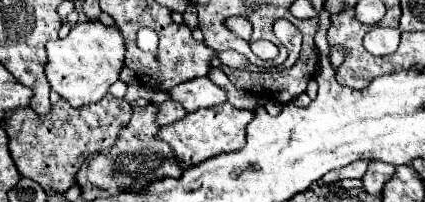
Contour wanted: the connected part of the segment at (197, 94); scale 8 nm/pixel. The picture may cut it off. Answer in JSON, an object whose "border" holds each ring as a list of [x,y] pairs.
{"border":[[[193,78],[193,80],[177,84],[177,88],[171,90],[169,98],[173,102],[181,104],[187,112],[195,112],[199,108],[223,104],[225,102],[225,90],[215,86],[209,78]]]}

